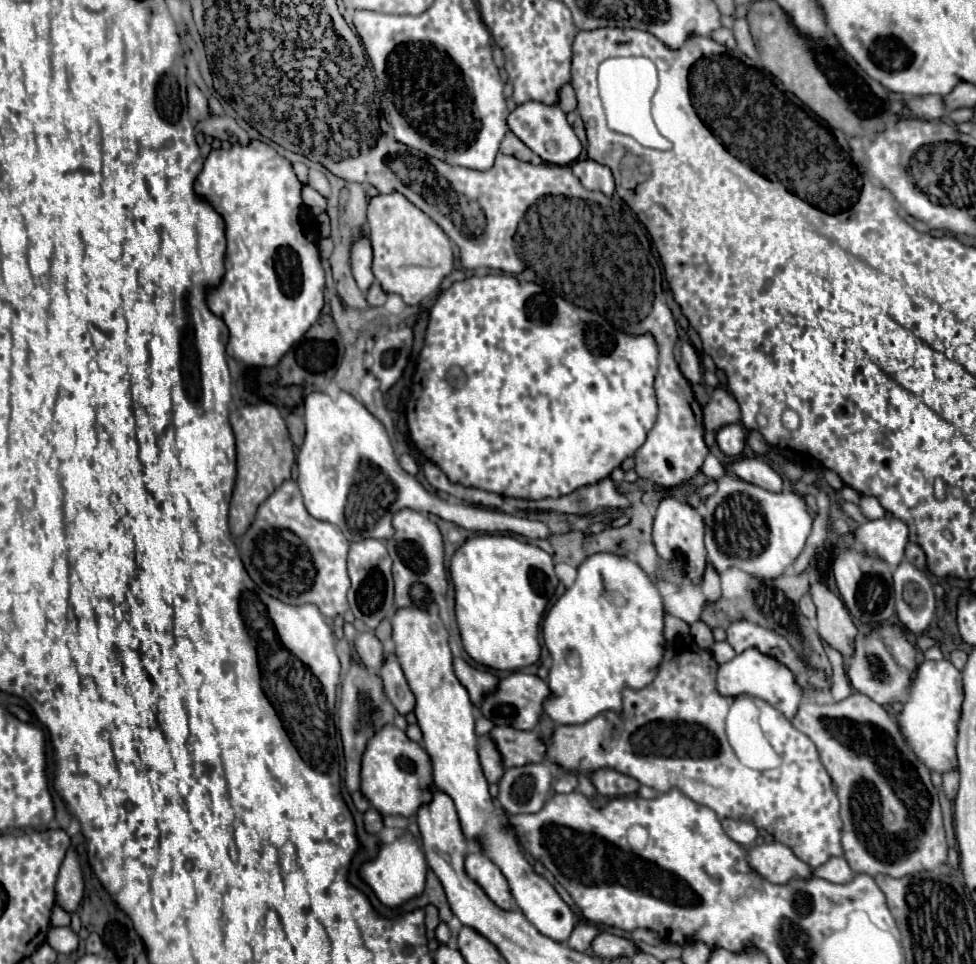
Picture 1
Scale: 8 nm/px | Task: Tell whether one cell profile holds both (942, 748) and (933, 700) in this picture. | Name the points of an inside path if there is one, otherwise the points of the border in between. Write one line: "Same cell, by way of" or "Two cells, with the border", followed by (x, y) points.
Same cell, by way of (933, 724)

